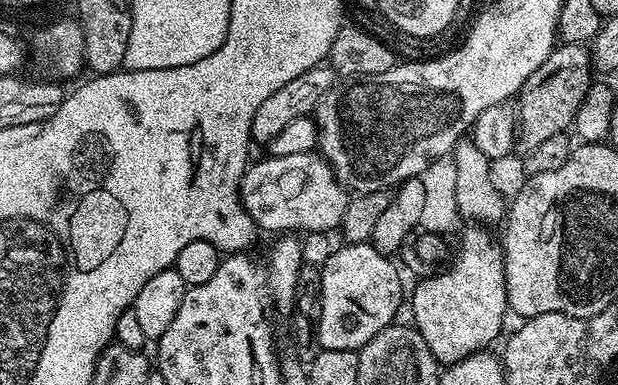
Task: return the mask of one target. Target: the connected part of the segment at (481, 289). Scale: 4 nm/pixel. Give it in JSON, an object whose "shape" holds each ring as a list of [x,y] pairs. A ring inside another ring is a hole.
{"shape":[[[469,228],[461,234],[461,251],[456,251],[455,257],[447,268],[420,279],[421,282],[413,290],[412,325],[416,326],[423,340],[427,340],[427,348],[435,356],[439,364],[452,364],[463,360],[468,354],[484,351],[488,342],[502,337],[501,329],[505,326],[505,314],[509,310],[507,288],[505,287],[505,256],[498,239],[492,238],[492,233],[481,228]]]}

